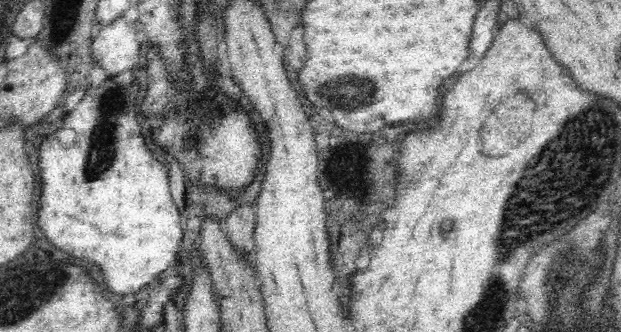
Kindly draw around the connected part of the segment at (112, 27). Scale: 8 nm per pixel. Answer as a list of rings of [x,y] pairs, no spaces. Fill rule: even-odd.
[[[122,17],[111,20],[95,28],[95,36],[91,38],[91,58],[107,76],[127,76],[129,70],[139,62],[140,42],[137,41],[134,24],[129,24]]]

